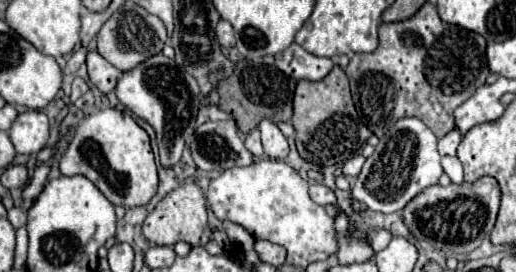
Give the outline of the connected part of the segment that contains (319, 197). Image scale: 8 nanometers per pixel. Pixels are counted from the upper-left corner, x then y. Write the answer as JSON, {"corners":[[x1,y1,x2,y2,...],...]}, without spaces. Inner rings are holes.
{"corners":[[311,184,311,186,309,186,309,196,311,196,317,204,321,204,321,206,325,206,327,202,335,204,335,194,333,194,333,190,329,190,329,188,323,186,323,184]]}

